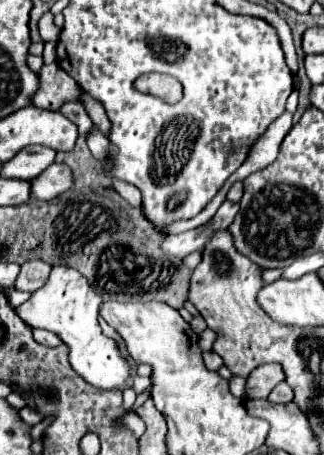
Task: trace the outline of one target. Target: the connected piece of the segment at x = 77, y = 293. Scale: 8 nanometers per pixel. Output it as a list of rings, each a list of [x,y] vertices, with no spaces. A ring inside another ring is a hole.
[[[56,265],[50,273],[48,283],[42,289],[34,291],[28,301],[24,301],[20,307],[16,307],[16,313],[30,327],[38,327],[38,329],[56,333],[70,347],[72,369],[80,377],[84,377],[88,383],[92,383],[94,387],[100,387],[100,389],[124,391],[130,387],[130,381],[128,381],[130,367],[128,367],[128,361],[120,355],[116,343],[112,339],[108,339],[98,325],[100,303],[102,303],[100,295],[96,291],[92,291],[88,281],[76,269]]]

